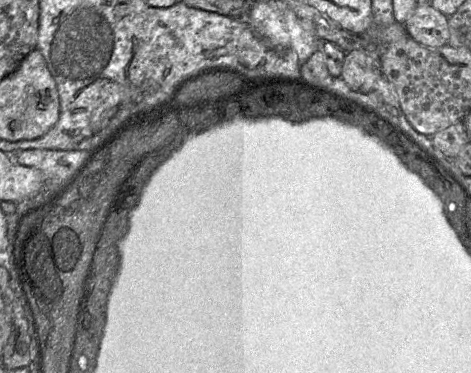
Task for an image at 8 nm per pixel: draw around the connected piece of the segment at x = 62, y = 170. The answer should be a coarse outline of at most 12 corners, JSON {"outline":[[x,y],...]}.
{"outline":[[27,149],[8,153],[40,170],[44,191],[17,203],[28,211],[55,197],[90,159],[88,150]]}

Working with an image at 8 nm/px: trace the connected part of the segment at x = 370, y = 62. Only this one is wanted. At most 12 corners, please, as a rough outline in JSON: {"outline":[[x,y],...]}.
{"outline":[[377,50],[346,52],[340,78],[371,92],[382,75]]}

